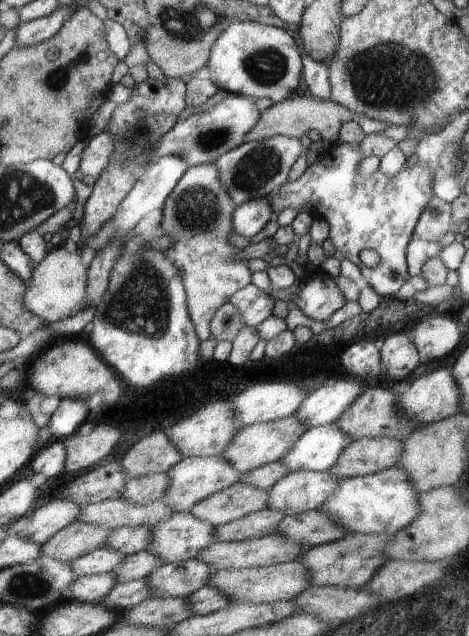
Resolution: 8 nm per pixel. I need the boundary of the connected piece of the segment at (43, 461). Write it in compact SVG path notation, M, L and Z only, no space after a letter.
M50 440L42 447L40 452L34 456L26 468L22 470L24 476L26 472L34 472L34 474L44 474L47 479L54 478L62 472L66 458L66 447L62 440Z

